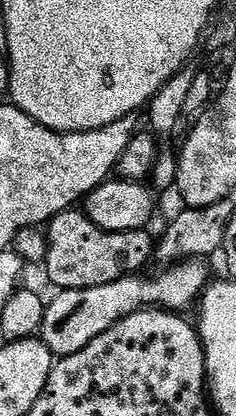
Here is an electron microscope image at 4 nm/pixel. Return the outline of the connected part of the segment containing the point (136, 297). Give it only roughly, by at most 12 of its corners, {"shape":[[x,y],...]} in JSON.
{"shape":[[202,260],[100,288],[58,290],[40,337],[58,358],[143,308],[186,312]]}

